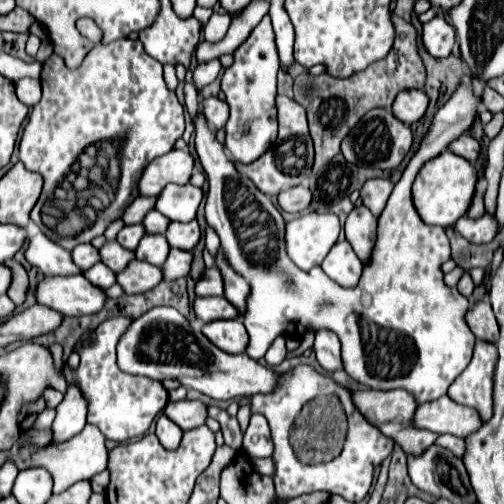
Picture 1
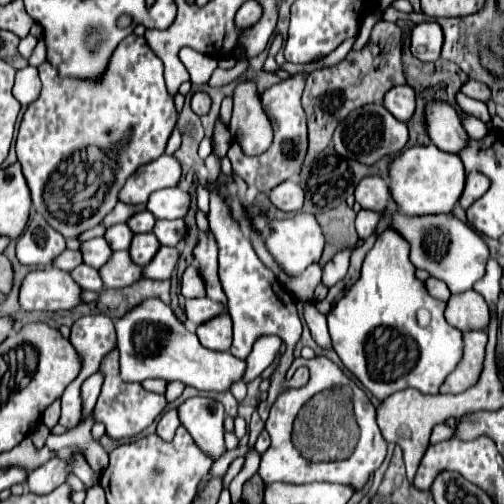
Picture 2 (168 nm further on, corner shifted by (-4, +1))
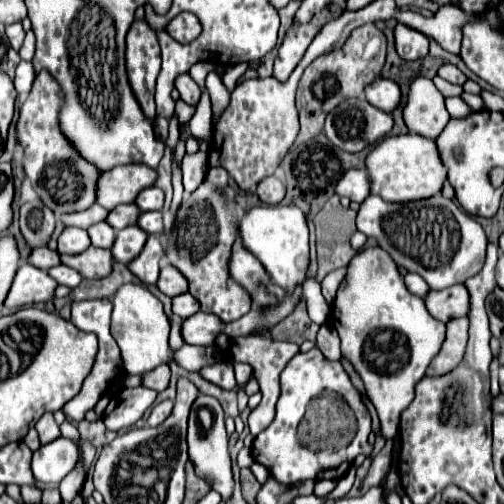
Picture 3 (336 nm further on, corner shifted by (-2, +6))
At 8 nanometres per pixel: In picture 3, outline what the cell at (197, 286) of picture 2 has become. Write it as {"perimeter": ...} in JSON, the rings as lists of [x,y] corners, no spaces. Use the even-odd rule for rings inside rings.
{"perimeter":[[[162,265],[156,285],[168,297],[176,297],[176,295],[186,293],[186,279],[182,277],[182,273],[178,273],[176,269],[170,269],[168,265]]]}

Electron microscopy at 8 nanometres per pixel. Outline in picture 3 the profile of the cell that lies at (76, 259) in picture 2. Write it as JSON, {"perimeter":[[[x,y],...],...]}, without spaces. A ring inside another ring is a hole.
{"perimeter":[[[36,247],[36,249],[32,249],[32,253],[28,257],[28,263],[34,265],[34,267],[38,267],[38,269],[48,271],[50,267],[54,267],[54,265],[60,263],[58,261],[58,251],[50,251],[48,247]]]}

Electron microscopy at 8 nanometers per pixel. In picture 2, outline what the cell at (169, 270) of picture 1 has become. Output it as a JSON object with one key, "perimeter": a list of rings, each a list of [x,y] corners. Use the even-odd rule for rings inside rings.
{"perimeter":[[[162,246],[160,252],[156,254],[156,258],[148,266],[144,266],[144,276],[152,278],[152,280],[168,280],[176,272],[178,260],[180,260],[180,250],[178,248]]]}

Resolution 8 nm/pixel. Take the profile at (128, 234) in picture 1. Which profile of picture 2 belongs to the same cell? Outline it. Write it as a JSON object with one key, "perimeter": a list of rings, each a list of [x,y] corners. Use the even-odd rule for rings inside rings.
{"perimeter":[[[118,224],[118,226],[108,228],[104,238],[114,246],[114,250],[128,250],[134,234],[132,234],[132,230],[128,230],[126,224]]]}

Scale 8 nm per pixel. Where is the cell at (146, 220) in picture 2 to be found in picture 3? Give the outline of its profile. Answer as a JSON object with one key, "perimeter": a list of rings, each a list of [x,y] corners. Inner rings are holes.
{"perimeter":[[[128,203],[128,205],[116,205],[108,217],[106,217],[106,223],[114,229],[124,229],[128,225],[134,225],[136,219],[138,219],[138,209],[134,203]]]}

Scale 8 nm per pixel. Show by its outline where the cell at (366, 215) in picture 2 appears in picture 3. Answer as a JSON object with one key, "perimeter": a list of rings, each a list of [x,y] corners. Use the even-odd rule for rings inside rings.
{"perimeter":[[[370,195],[362,201],[356,227],[366,237],[376,239],[378,247],[390,253],[398,267],[418,273],[430,289],[446,289],[456,283],[464,283],[468,277],[482,269],[486,257],[486,233],[470,215],[466,215],[452,199],[434,195],[422,201],[410,203],[386,203],[378,195]],[[444,213],[450,213],[460,229],[460,243],[452,259],[444,265]]]}

